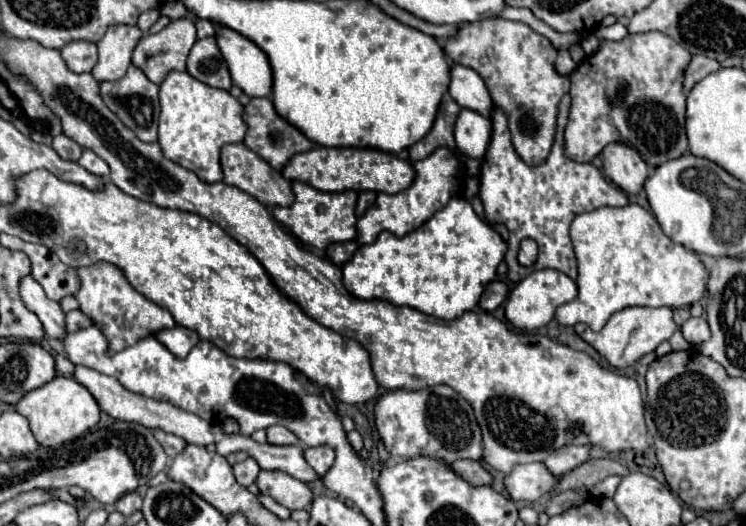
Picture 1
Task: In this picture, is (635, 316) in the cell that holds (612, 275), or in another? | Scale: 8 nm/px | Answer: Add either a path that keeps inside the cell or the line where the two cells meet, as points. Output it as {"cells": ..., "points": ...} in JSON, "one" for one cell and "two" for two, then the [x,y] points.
{"cells":"two","points":[[574,328],[577,323],[586,323],[593,331],[599,332],[617,311],[627,307],[659,308],[667,306],[673,310]]}

